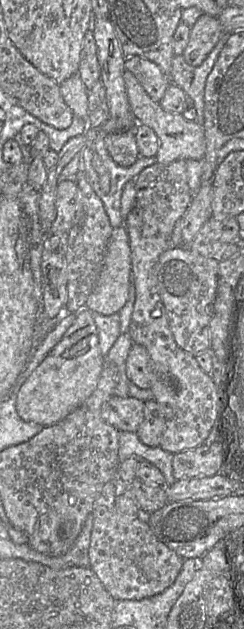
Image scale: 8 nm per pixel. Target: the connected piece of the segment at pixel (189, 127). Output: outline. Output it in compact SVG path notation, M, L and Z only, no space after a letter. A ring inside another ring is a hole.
M128 70L123 74L130 109L137 124L143 124L154 130L159 139L159 149L156 160L159 164L169 164L176 160L204 160L206 155L206 140L203 126L196 121L188 121L180 113L165 111L159 102L154 101L141 86L136 77Z

